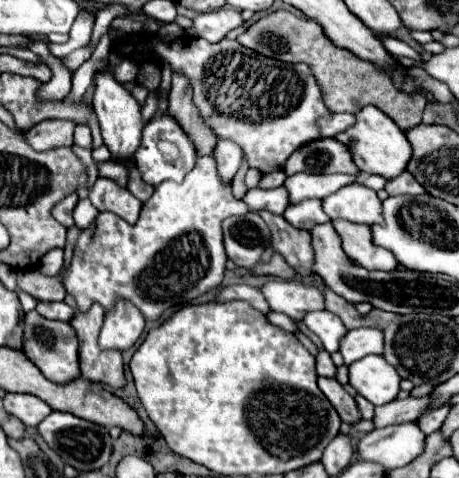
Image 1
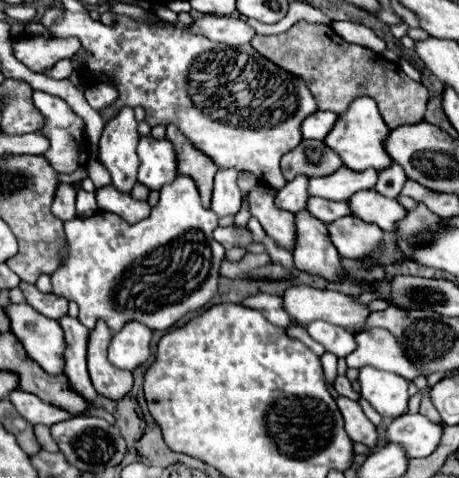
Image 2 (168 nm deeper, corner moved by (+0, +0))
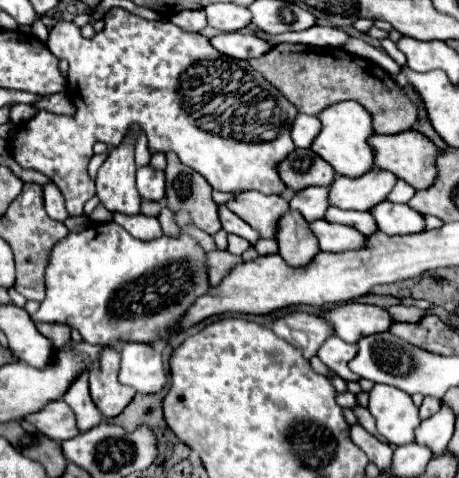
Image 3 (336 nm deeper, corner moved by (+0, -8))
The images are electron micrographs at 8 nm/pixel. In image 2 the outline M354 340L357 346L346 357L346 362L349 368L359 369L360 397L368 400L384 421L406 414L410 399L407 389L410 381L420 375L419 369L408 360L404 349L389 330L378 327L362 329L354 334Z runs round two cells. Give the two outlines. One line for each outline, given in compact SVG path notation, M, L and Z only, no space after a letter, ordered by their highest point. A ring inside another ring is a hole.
M369 328L354 334L355 350L346 357L349 368L374 367L394 372L408 381L420 375L419 369L408 360L393 334L384 328Z
M374 367L360 368L358 380L360 397L368 400L384 421L406 414L410 381L394 372Z

